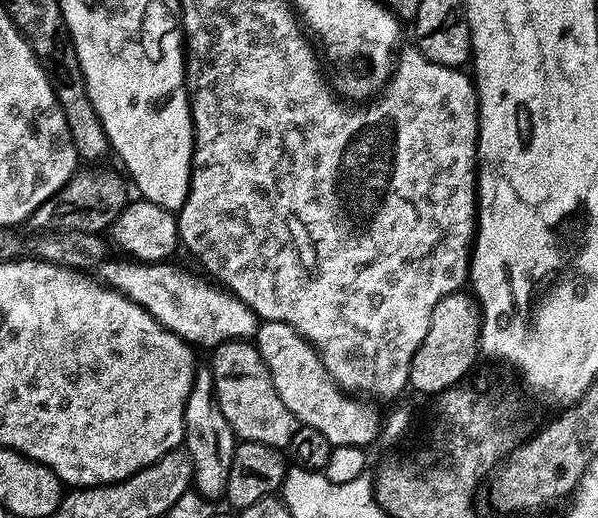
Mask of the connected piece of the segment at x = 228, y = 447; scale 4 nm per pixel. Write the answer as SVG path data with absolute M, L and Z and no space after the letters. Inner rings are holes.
M204 379L194 384L185 408L186 450L194 466L194 486L206 500L217 501L228 492L230 468L233 466L237 440L233 428L227 423L214 386Z

